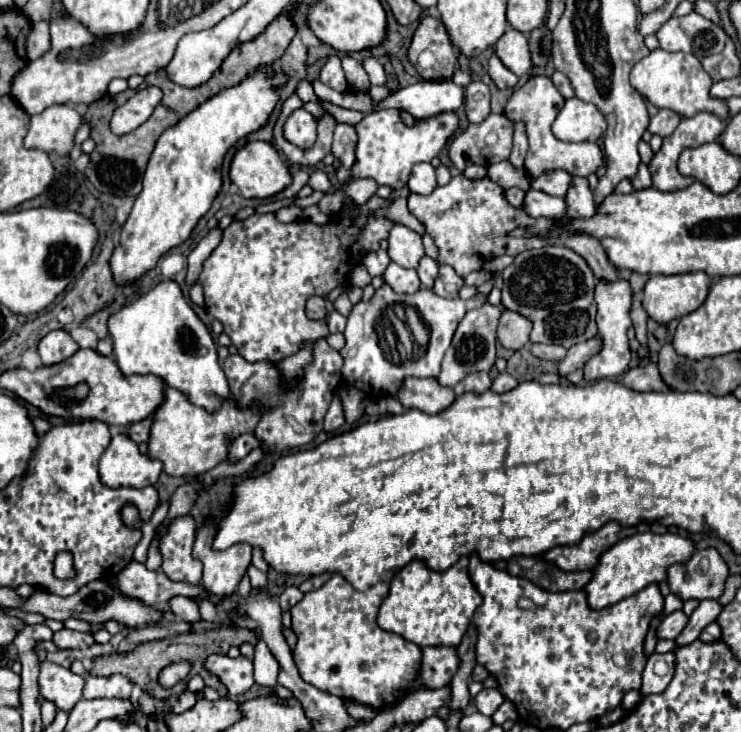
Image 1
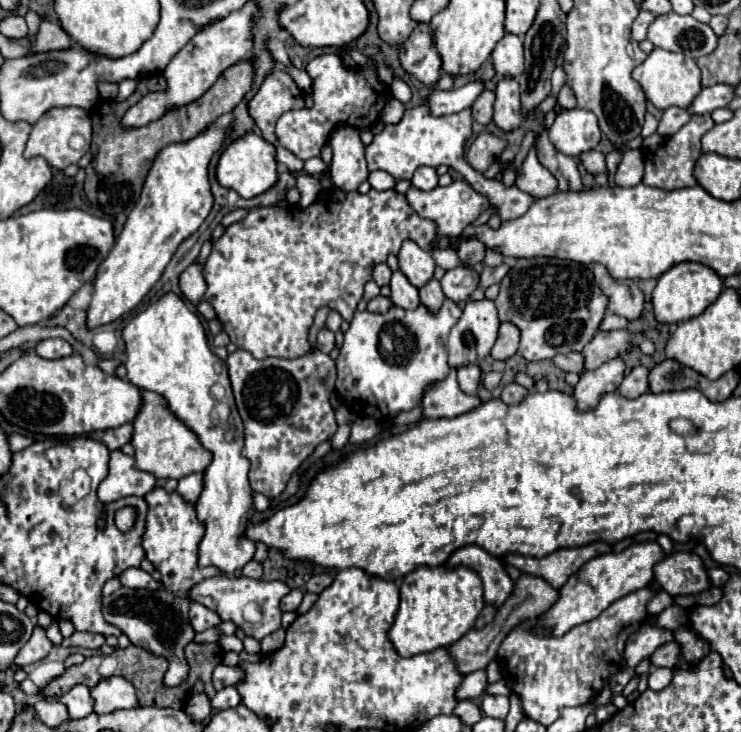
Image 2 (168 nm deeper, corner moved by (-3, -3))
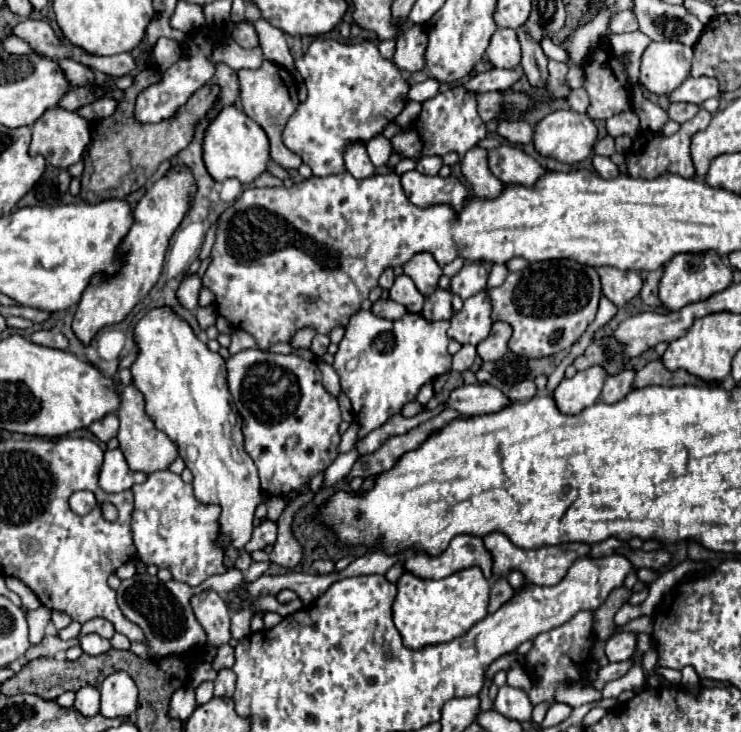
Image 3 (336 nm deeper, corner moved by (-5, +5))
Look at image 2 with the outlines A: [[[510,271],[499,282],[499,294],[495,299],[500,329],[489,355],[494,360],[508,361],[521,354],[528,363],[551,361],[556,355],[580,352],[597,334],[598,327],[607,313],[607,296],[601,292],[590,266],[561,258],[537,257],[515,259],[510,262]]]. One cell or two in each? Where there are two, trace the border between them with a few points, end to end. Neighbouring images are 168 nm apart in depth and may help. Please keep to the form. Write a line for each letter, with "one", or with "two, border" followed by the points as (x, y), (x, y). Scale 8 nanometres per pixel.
A: two, border (500, 323), (507, 321), (517, 327), (519, 331), (517, 352)

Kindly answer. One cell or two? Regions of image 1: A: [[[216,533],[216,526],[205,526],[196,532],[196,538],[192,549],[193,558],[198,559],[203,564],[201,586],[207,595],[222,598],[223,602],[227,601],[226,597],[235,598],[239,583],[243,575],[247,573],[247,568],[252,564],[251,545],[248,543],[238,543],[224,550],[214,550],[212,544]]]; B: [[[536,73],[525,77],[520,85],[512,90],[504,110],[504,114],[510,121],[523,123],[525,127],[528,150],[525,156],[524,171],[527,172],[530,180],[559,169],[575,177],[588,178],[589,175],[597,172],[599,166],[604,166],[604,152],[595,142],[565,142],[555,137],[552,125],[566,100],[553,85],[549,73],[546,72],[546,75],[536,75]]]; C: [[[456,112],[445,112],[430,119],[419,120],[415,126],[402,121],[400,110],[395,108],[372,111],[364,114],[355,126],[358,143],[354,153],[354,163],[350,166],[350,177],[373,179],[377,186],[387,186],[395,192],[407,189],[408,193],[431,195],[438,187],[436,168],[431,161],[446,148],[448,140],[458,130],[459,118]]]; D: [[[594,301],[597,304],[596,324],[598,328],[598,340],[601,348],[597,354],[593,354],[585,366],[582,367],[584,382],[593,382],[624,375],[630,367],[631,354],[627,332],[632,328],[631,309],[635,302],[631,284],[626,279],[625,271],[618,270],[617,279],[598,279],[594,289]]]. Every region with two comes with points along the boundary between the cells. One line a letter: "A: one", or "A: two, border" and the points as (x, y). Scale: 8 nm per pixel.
A: one
B: one
C: two, border (430, 162), (418, 162), (410, 170), (406, 188)
D: one

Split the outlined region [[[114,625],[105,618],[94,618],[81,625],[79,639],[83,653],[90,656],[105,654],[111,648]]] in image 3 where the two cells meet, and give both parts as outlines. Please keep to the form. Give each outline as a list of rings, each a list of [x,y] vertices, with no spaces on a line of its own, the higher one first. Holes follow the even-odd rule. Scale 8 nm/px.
[[[94,618],[88,620],[88,622],[84,622],[84,624],[81,625],[79,636],[87,636],[87,634],[92,633],[99,634],[99,636],[109,641],[112,635],[115,634],[114,625],[105,618]]]
[[[96,633],[87,634],[87,636],[79,636],[79,639],[79,646],[81,646],[83,653],[90,656],[105,654],[111,648],[111,642]]]

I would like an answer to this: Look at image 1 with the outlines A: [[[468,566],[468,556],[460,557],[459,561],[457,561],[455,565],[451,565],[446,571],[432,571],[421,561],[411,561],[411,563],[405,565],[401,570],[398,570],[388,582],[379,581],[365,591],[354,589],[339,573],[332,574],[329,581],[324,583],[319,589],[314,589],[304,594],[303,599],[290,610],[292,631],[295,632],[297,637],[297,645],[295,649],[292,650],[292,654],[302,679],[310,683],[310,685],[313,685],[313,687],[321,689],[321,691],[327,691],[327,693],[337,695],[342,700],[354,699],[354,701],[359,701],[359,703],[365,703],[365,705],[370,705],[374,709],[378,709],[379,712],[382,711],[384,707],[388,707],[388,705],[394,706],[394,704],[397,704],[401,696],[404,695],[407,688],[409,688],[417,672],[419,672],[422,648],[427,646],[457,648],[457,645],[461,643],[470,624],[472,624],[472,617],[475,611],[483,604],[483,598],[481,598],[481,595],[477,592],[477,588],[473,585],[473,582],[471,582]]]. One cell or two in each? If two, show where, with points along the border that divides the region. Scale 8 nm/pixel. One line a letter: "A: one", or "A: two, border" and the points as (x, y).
A: two, border (388, 582), (388, 592), (380, 602), (376, 622), (383, 629), (400, 634), (421, 648)

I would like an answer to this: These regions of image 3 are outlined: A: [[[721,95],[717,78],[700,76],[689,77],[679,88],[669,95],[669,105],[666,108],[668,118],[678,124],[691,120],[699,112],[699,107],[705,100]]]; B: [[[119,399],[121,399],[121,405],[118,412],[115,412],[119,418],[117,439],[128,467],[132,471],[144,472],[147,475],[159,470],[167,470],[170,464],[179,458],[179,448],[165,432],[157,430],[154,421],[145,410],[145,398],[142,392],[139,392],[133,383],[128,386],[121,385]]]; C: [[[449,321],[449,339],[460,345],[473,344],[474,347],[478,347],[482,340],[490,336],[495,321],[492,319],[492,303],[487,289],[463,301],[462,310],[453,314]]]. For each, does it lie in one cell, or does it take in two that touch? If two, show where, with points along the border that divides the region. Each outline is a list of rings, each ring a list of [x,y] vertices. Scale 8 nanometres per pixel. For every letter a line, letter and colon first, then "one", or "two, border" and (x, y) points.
A: two, border (669, 103), (672, 101), (687, 101), (695, 103), (698, 107)
B: one
C: one

